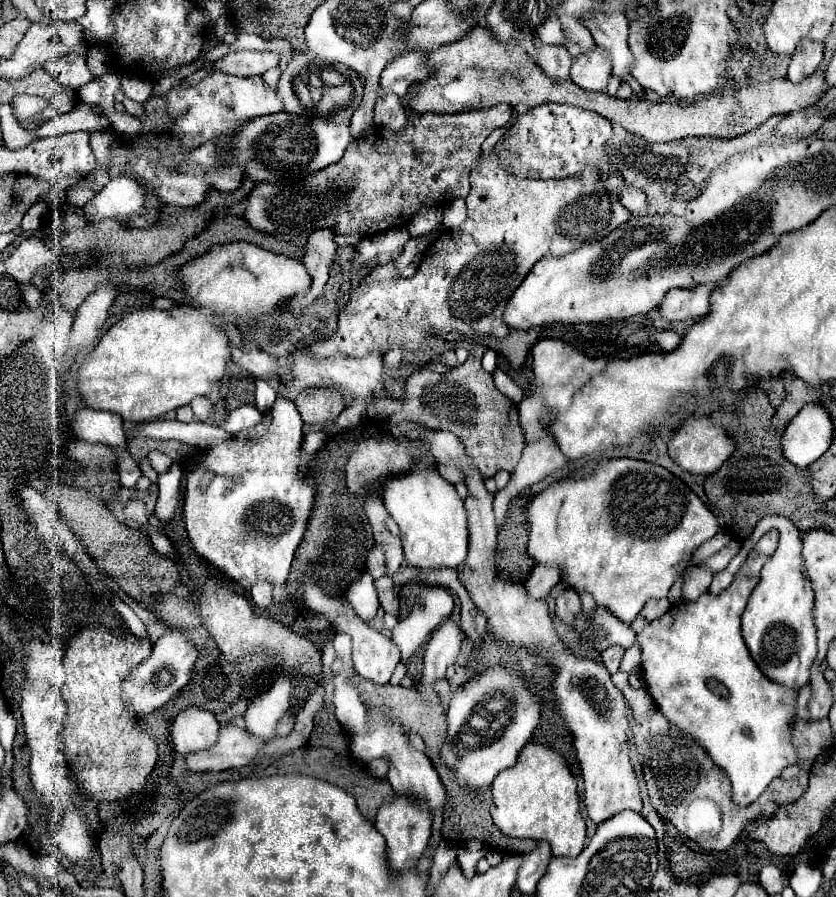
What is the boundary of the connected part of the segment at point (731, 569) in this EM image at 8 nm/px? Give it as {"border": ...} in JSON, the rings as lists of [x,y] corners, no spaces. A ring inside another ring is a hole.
{"border":[[[765,515],[755,525],[751,537],[743,543],[741,551],[731,559],[731,563],[723,571],[715,573],[709,591],[721,591],[723,587],[731,585],[735,573],[747,559],[749,547],[753,547],[759,541],[759,537],[769,529],[779,531],[779,545],[773,557],[763,565],[761,581],[753,589],[749,603],[743,611],[743,639],[749,647],[751,657],[767,677],[773,677],[773,681],[779,681],[789,689],[801,689],[803,685],[809,683],[809,669],[817,657],[817,637],[815,637],[817,629],[813,625],[815,621],[813,621],[811,581],[803,573],[799,529],[787,517]]]}

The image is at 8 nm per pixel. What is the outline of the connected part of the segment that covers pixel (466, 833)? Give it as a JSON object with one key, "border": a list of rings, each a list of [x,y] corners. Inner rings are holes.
{"border":[[[439,765],[435,767],[443,779],[443,783],[447,785],[447,793],[449,793],[449,811],[457,815],[457,819],[445,819],[443,821],[443,839],[447,841],[453,841],[453,843],[465,843],[467,839],[471,837],[477,837],[481,839],[489,849],[495,849],[495,851],[505,851],[505,853],[529,853],[531,849],[537,847],[535,841],[531,839],[511,839],[507,835],[503,835],[497,825],[493,823],[491,819],[491,813],[489,813],[489,805],[491,805],[491,791],[471,791],[467,787],[461,787],[455,777],[451,777],[451,773],[447,771],[447,767]]]}

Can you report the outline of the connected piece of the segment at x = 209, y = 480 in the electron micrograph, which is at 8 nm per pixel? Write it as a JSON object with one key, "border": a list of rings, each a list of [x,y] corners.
{"border":[[[277,397],[273,409],[263,415],[259,425],[237,433],[227,445],[209,449],[189,472],[183,495],[183,517],[191,547],[215,569],[243,587],[253,587],[257,581],[283,585],[289,575],[293,553],[305,533],[315,497],[315,481],[299,479],[297,475],[303,425],[295,403]]]}

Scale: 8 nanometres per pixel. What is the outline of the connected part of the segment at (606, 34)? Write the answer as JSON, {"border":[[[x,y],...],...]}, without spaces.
{"border":[[[611,13],[611,15],[597,15],[591,21],[595,29],[591,29],[595,43],[609,53],[609,59],[613,63],[613,77],[623,81],[625,75],[631,73],[633,67],[633,53],[627,45],[629,35],[629,21],[625,13]]]}

